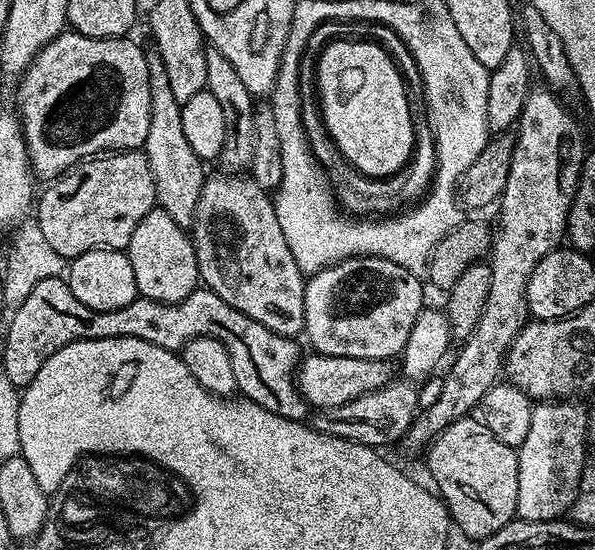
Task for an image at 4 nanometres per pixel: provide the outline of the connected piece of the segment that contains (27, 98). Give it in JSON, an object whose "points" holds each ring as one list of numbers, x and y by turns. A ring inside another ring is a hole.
{"points":[[66,31,60,33,51,43,45,46,33,56,33,61,20,78,21,86,17,89,17,109,21,123,21,133,25,137,25,146,29,152,29,167,38,178,56,179,90,157,104,155,110,151,137,151,142,148,147,139,147,127,151,127,151,79,149,78,149,59,146,50,141,50,135,42,129,41,128,36,112,37,111,39,95,39,82,33]]}

